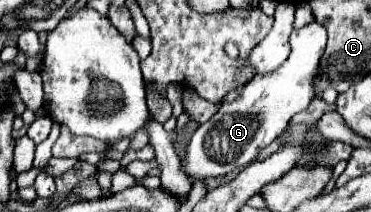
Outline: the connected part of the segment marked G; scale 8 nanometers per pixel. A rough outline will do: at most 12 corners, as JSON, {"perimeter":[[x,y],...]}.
{"perimeter":[[314,20],[291,55],[193,133],[189,179],[255,161],[315,97],[327,45]]}

